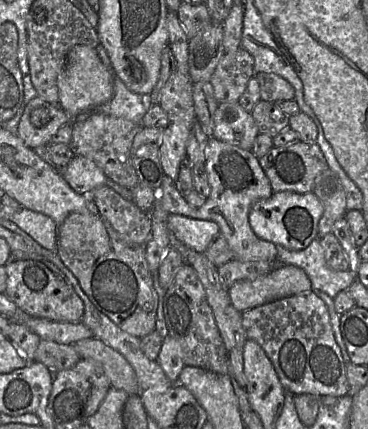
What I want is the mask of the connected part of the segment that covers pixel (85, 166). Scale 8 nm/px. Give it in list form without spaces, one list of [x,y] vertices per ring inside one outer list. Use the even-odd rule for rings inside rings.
[[[79,155],[72,159],[61,173],[69,186],[78,194],[89,195],[94,189],[105,185],[107,177],[92,160]]]

